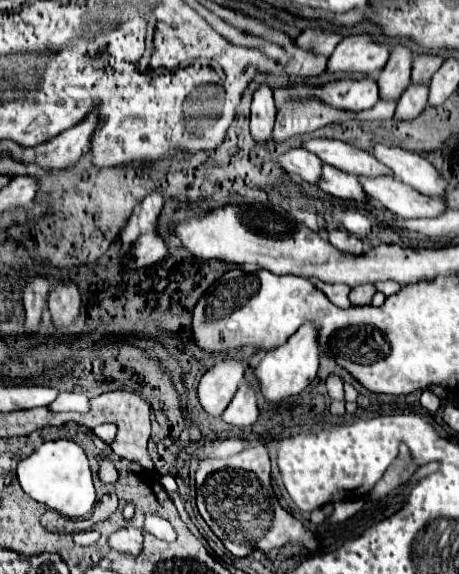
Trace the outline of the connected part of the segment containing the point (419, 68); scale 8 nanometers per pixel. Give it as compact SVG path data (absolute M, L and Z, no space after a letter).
M419 55L413 59L413 69L411 69L411 83L427 83L431 75L441 67L443 59L433 57L433 55Z

